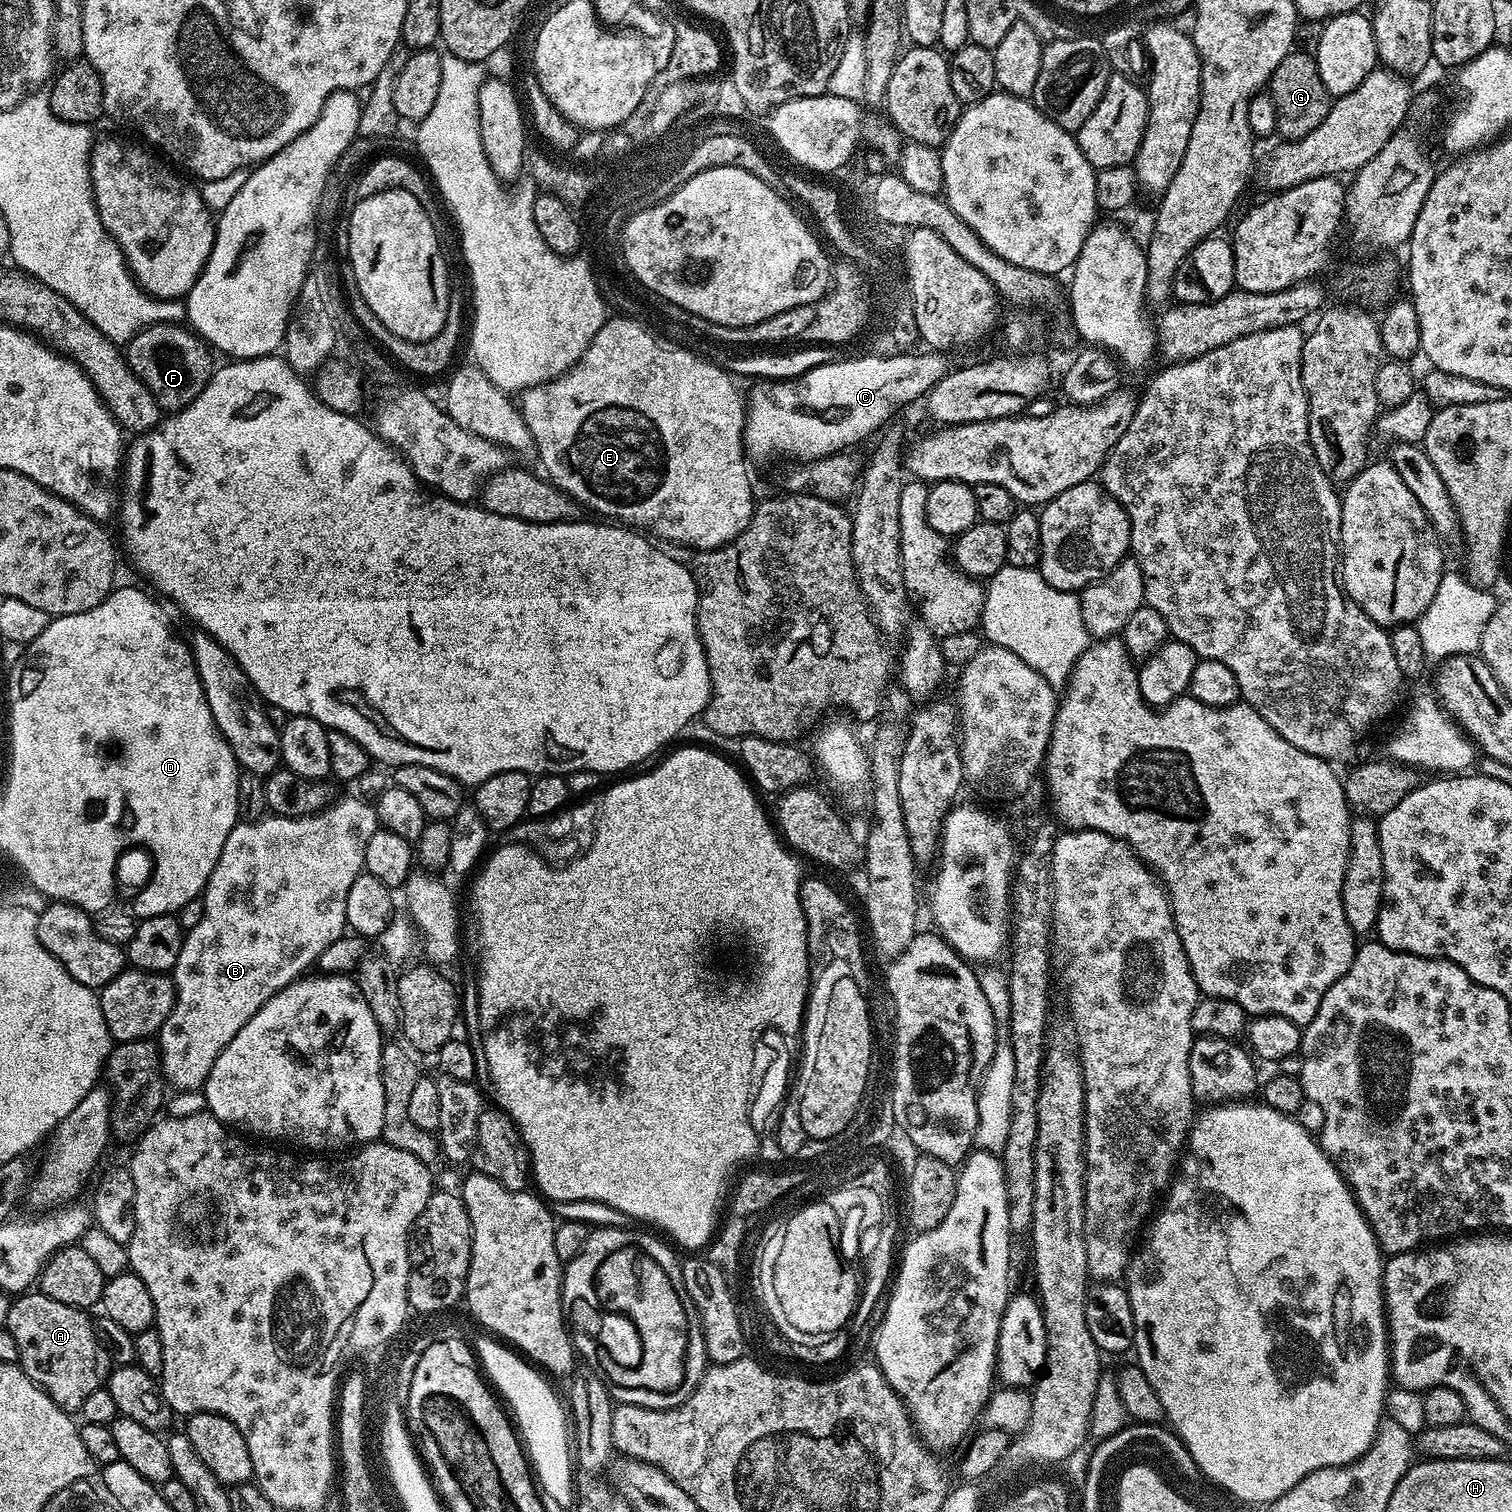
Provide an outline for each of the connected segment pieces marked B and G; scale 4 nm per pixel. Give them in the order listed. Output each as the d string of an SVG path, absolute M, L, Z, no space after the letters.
M344 796L340 801L316 813L314 816L277 816L275 814L264 814L259 818L244 818L237 822L230 830L226 838L226 846L222 846L222 854L210 874L207 886L204 887L202 899L204 902L204 917L198 926L187 929L184 945L178 954L178 962L174 969L174 983L176 986L176 1001L172 1007L172 1013L166 1018L166 1022L160 1027L158 1043L160 1045L160 1061L164 1066L164 1079L169 1085L176 1088L203 1089L208 1081L210 1070L222 1054L222 1050L258 1014L258 1010L273 996L278 994L286 985L293 980L301 979L302 974L309 971L308 968L319 961L322 950L330 946L340 936L345 935L347 916L346 900L347 892L354 880L360 873L364 872L364 851L366 842L370 842L370 834L374 834L378 827L376 823L376 809L371 803L359 800L356 796Z
M1311 51L1289 52L1282 62L1278 62L1278 70L1268 80L1267 95L1271 96L1276 111L1276 132L1281 141L1301 140L1310 134L1310 130L1318 130L1322 126L1322 118L1330 114L1334 97L1326 90L1326 82L1322 82L1322 74L1318 74L1316 57Z

